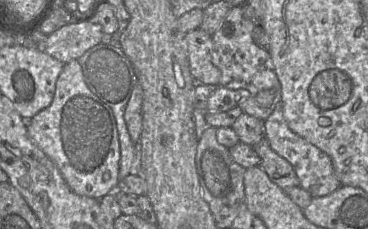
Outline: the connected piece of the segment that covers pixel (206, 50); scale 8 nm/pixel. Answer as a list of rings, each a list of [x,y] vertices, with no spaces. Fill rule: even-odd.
[[[198,28],[188,32],[185,41],[193,78],[200,80],[204,85],[220,86],[221,72],[213,64],[211,57],[212,35]]]

